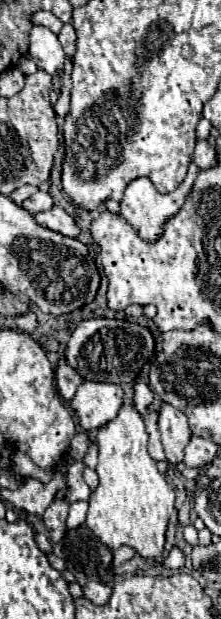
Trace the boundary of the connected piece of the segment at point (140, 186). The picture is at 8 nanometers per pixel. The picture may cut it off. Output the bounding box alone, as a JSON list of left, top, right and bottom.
[121,163,201,243]

